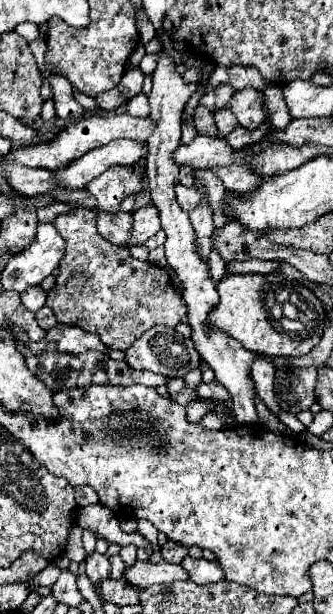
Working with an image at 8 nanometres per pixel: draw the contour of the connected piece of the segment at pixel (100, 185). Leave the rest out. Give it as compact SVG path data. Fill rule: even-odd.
M109 166L95 180L87 182L87 190L95 194L99 210L119 212L119 204L127 196L137 196L143 190L143 172L137 172L133 166Z

